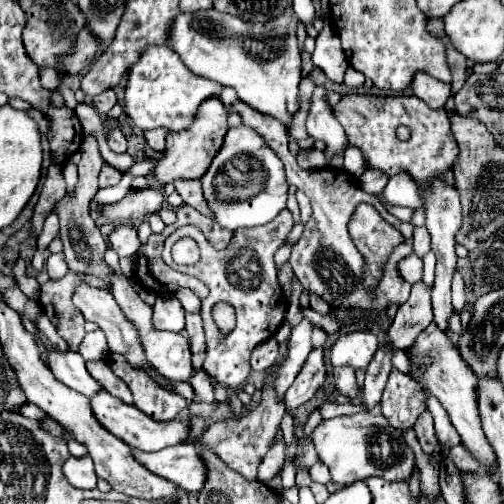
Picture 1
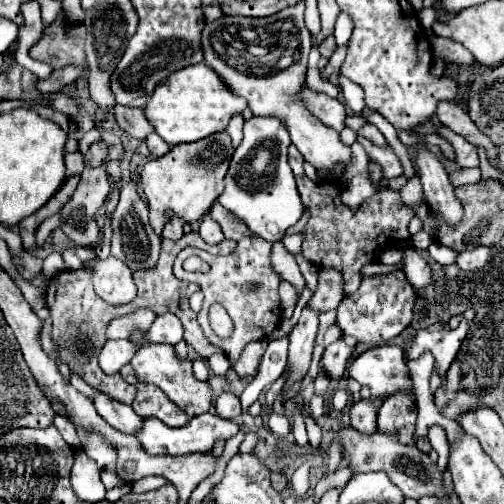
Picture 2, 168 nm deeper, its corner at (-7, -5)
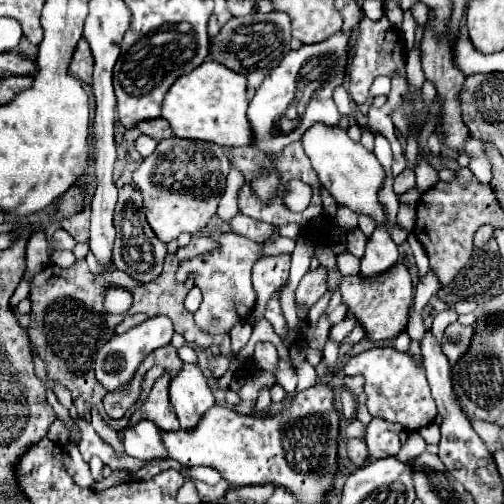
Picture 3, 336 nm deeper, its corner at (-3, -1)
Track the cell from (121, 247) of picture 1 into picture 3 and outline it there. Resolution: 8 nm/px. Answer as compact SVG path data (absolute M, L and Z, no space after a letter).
M124 184L122 188L118 188L118 194L120 196L118 196L118 204L116 204L114 212L116 212L116 226L120 228L122 236L118 236L118 240L116 240L114 264L116 264L116 268L128 272L138 282L150 282L160 276L164 254L166 254L166 244L158 240L158 236L154 234L154 230L150 228L150 224L146 220L140 190L130 184Z

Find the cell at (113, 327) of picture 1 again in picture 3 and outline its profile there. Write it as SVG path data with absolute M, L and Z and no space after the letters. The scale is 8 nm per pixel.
M184 362L176 376L170 380L170 402L178 414L180 428L192 428L200 420L204 410L214 406L214 394L206 382L206 376L196 364Z

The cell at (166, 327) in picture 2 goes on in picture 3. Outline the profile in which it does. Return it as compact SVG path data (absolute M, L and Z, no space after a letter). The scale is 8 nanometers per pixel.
M154 316L154 318L148 318L146 322L130 328L130 330L124 332L124 334L112 336L112 338L98 350L98 354L96 354L96 378L100 380L100 384L102 384L108 392L116 390L118 386L122 386L124 382L128 382L128 380L134 376L138 364L144 360L146 354L154 352L156 348L168 346L172 334L174 334L174 328L172 328L170 318L166 318L166 316Z

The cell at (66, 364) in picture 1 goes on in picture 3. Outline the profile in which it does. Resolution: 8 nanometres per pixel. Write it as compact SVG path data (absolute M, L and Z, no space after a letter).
M140 420L134 426L124 428L124 450L128 456L140 460L154 460L154 458L168 458L162 442L160 442L160 428L154 422Z

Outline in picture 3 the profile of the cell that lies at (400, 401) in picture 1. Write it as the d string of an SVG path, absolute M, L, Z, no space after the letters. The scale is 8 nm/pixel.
M372 418L366 426L366 444L372 458L388 458L400 450L398 434L404 428L398 422L388 422L384 418Z

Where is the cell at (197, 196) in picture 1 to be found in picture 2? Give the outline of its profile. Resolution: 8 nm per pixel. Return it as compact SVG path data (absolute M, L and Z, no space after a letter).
M216 202L208 214L210 218L214 218L220 226L222 226L222 232L226 238L230 240L240 240L240 238L248 238L248 236L254 236L254 232L248 230L246 222L240 222L240 218L232 216L224 206L220 206L220 202Z

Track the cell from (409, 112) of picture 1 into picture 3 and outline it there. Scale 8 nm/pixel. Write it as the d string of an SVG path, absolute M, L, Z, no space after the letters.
M468 138L464 150L466 150L468 156L470 156L470 166L468 166L468 168L472 170L472 174L474 174L482 184L490 184L490 176L492 176L492 174L490 174L490 162L488 162L488 158L486 158L480 142L478 142L476 138Z

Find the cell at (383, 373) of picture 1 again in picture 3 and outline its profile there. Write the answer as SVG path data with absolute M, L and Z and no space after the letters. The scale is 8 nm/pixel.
M350 438L348 444L348 458L356 464L356 466L364 466L364 458L368 456L368 446L364 438Z

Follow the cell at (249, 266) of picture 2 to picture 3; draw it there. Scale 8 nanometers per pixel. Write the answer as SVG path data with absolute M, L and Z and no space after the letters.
M224 232L218 242L218 250L182 260L176 272L176 280L186 280L190 272L196 274L194 284L202 290L202 304L194 312L194 320L208 334L228 334L236 322L248 322L256 304L252 266L262 258L262 244L236 232Z

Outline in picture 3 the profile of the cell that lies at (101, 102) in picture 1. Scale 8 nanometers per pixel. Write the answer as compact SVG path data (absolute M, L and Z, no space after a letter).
M152 118L152 120L140 122L140 124L138 124L138 130L140 130L142 134L148 134L148 136L156 138L158 142L172 136L172 130L170 130L168 122L164 122L164 118Z

